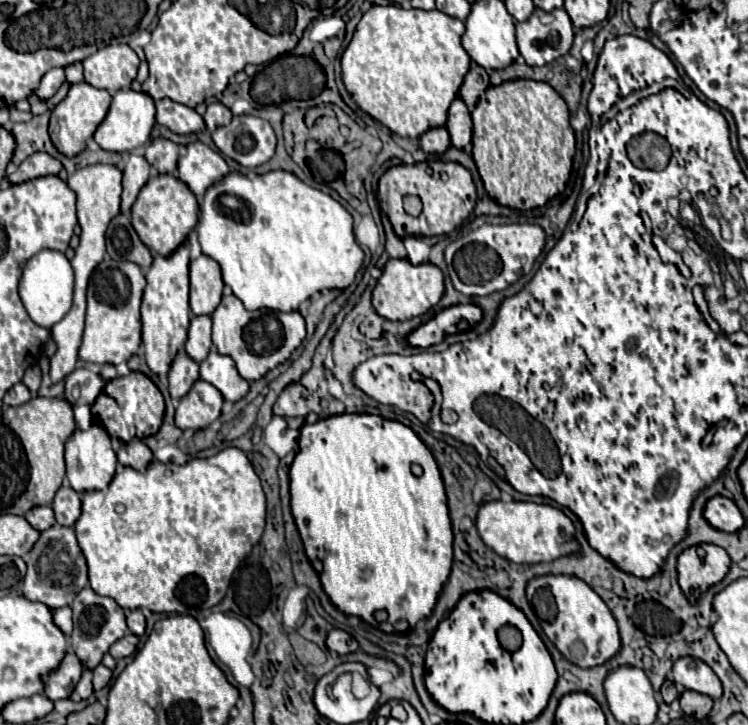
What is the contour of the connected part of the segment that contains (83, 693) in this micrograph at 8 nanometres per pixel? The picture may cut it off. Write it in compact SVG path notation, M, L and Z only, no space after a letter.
M84 670L84 674L82 674L82 678L80 678L80 682L74 688L74 692L72 692L70 698L74 702L80 702L80 700L86 700L90 694L92 694L92 672Z

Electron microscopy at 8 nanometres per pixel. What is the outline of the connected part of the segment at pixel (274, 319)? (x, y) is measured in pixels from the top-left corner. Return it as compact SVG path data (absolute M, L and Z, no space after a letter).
M226 294L212 314L212 344L218 354L230 356L236 362L240 376L248 382L260 380L266 376L268 370L284 364L292 352L302 344L306 338L306 324L300 312L280 314L274 310L258 310L248 312L244 304L234 296Z

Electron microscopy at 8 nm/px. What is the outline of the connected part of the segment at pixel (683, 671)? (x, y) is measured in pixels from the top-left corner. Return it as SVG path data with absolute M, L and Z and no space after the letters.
M684 656L674 662L672 680L676 684L682 684L688 690L706 694L714 700L722 696L722 684L718 676L714 674L714 670L706 662L692 656Z

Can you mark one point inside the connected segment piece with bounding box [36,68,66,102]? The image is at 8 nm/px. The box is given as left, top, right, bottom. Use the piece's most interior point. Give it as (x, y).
(55, 78)

